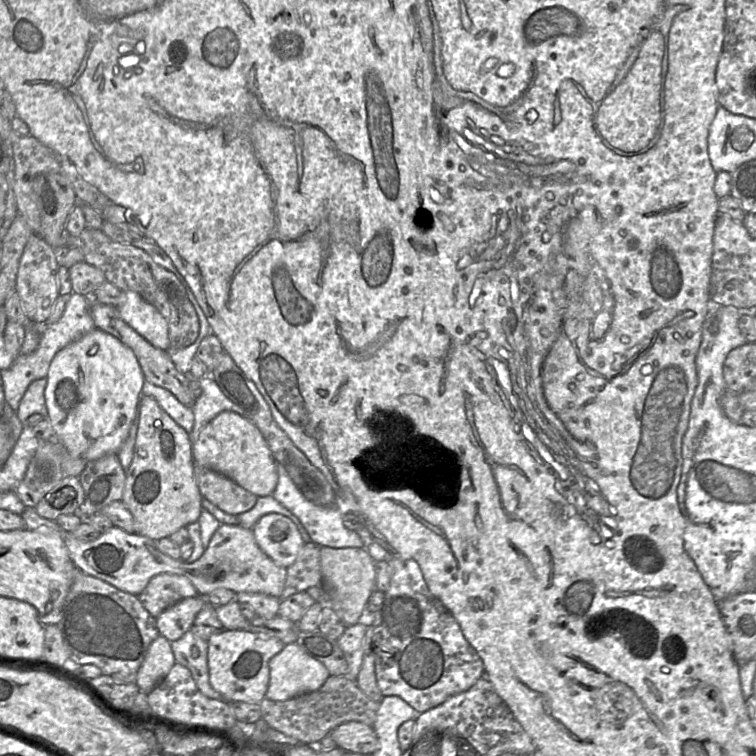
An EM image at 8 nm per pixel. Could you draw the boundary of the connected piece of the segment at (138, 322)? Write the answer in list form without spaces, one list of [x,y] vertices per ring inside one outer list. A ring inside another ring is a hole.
[[[133,291],[123,292],[124,302],[116,307],[121,319],[155,348],[170,348],[169,327],[162,314]]]

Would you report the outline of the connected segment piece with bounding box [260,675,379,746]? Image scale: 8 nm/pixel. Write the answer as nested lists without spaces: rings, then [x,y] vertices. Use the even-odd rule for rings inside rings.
[[[330,675],[316,691],[286,701],[264,698],[260,702],[262,719],[273,729],[296,738],[299,742],[315,746],[338,725],[349,721],[362,722],[373,727],[379,703],[368,698],[355,681],[346,676]]]

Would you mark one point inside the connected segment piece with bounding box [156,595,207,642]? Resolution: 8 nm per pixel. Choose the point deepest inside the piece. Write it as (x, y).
(175, 621)

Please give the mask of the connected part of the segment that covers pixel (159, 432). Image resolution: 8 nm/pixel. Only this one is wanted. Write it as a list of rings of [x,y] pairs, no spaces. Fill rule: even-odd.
[[[142,395],[139,401],[134,456],[126,472],[121,501],[134,517],[137,534],[155,541],[167,538],[180,528],[197,522],[201,514],[202,495],[195,478],[189,433],[151,396]]]

